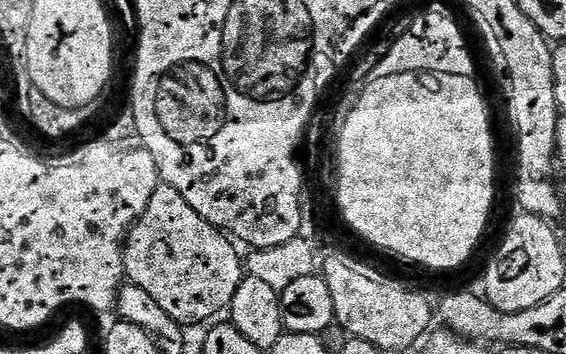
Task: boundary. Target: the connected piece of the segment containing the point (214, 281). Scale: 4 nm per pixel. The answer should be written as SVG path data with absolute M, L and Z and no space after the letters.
M162 185L150 199L148 211L128 232L124 245L124 270L131 286L146 289L170 317L181 325L188 323L204 323L215 315L220 315L231 308L238 287L246 278L246 267L242 255L236 252L237 244L220 228L210 225L206 217L194 211L190 201L178 193L178 189Z

